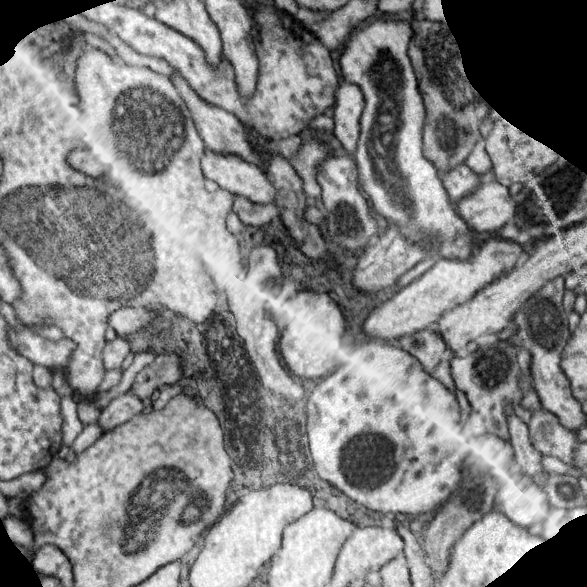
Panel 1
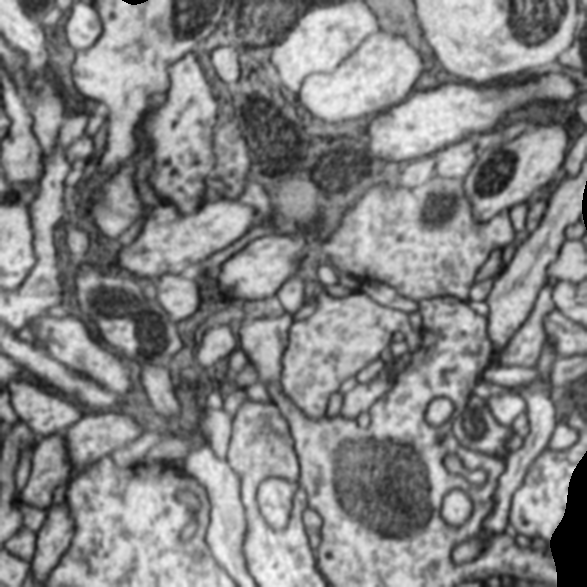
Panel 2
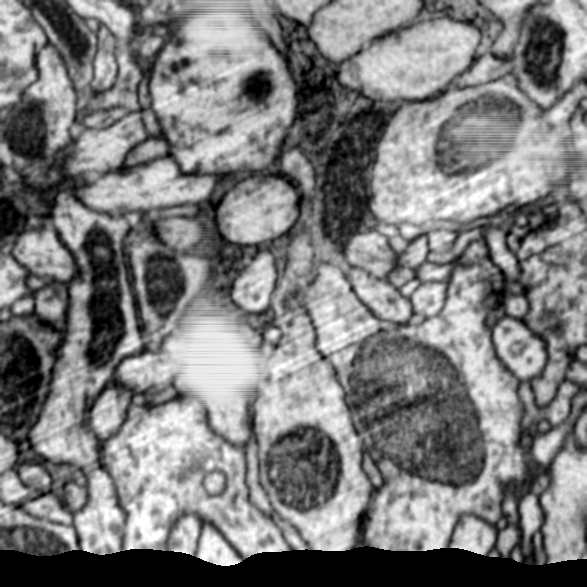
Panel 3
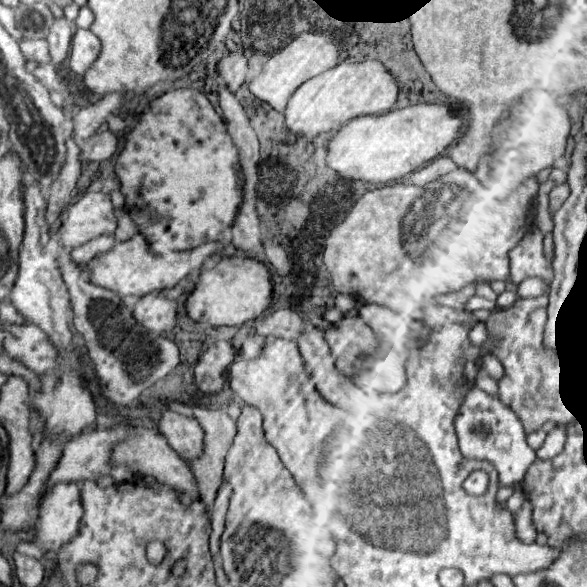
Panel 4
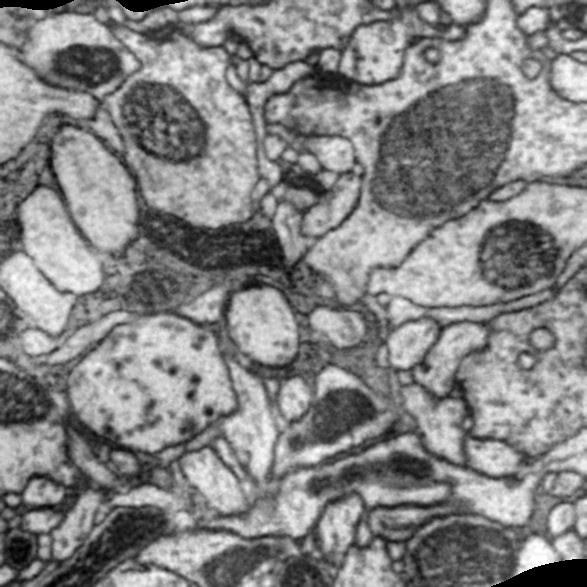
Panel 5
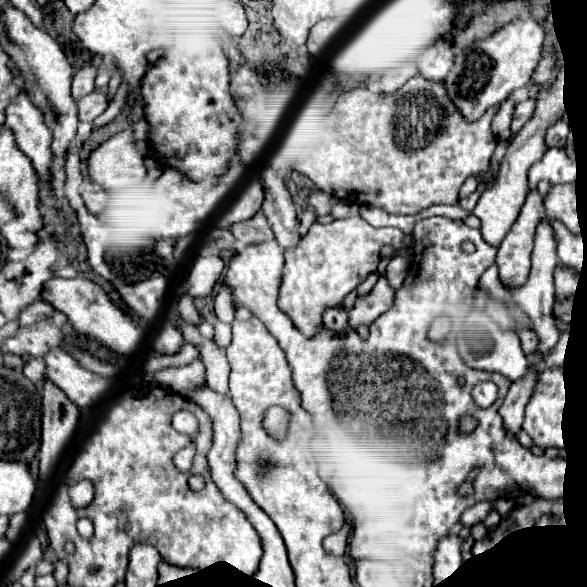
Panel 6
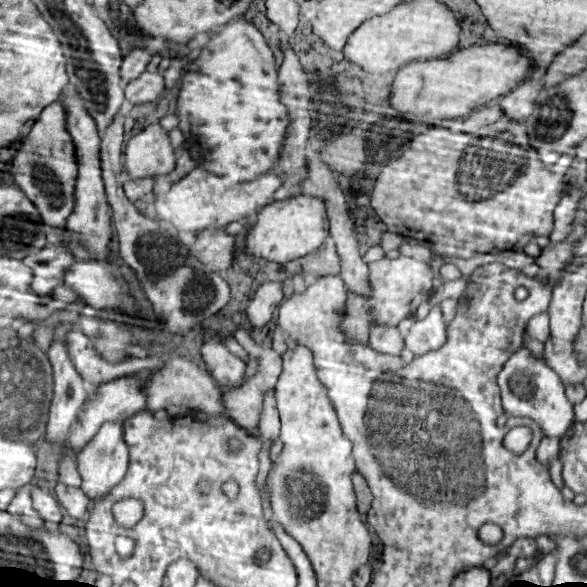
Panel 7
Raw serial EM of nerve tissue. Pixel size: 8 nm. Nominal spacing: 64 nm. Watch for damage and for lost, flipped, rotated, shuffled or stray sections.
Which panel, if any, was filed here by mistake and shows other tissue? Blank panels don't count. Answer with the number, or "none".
none

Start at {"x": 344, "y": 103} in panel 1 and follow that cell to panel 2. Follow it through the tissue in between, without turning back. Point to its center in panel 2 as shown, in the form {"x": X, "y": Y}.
{"x": 55, "y": 539}

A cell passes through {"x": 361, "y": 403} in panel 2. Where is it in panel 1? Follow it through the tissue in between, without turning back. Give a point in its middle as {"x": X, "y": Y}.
{"x": 114, "y": 351}

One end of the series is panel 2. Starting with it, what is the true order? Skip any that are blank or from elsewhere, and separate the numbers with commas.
2, 6, 7, 4, 5, 3, 1

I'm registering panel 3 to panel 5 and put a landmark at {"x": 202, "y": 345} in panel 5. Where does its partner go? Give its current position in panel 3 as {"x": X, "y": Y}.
{"x": 252, "y": 145}

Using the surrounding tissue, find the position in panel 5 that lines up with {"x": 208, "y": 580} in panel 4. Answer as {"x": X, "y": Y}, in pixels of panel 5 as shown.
{"x": 549, "y": 303}

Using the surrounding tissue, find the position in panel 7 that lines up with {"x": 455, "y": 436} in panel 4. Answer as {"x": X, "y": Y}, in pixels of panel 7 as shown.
{"x": 495, "y": 393}

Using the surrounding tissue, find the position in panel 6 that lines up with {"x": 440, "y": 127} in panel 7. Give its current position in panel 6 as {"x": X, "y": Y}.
{"x": 359, "y": 83}

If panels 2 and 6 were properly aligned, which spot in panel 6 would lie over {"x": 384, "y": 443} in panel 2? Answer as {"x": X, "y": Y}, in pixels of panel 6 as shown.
{"x": 389, "y": 362}

